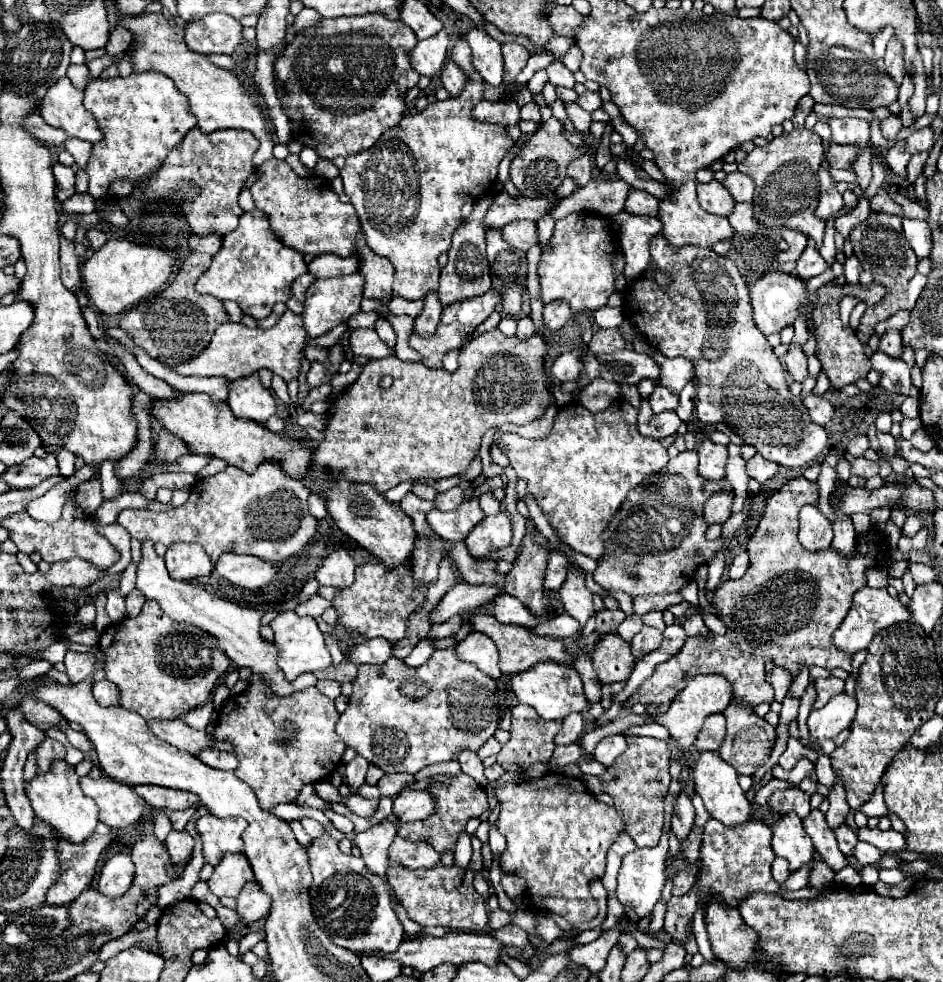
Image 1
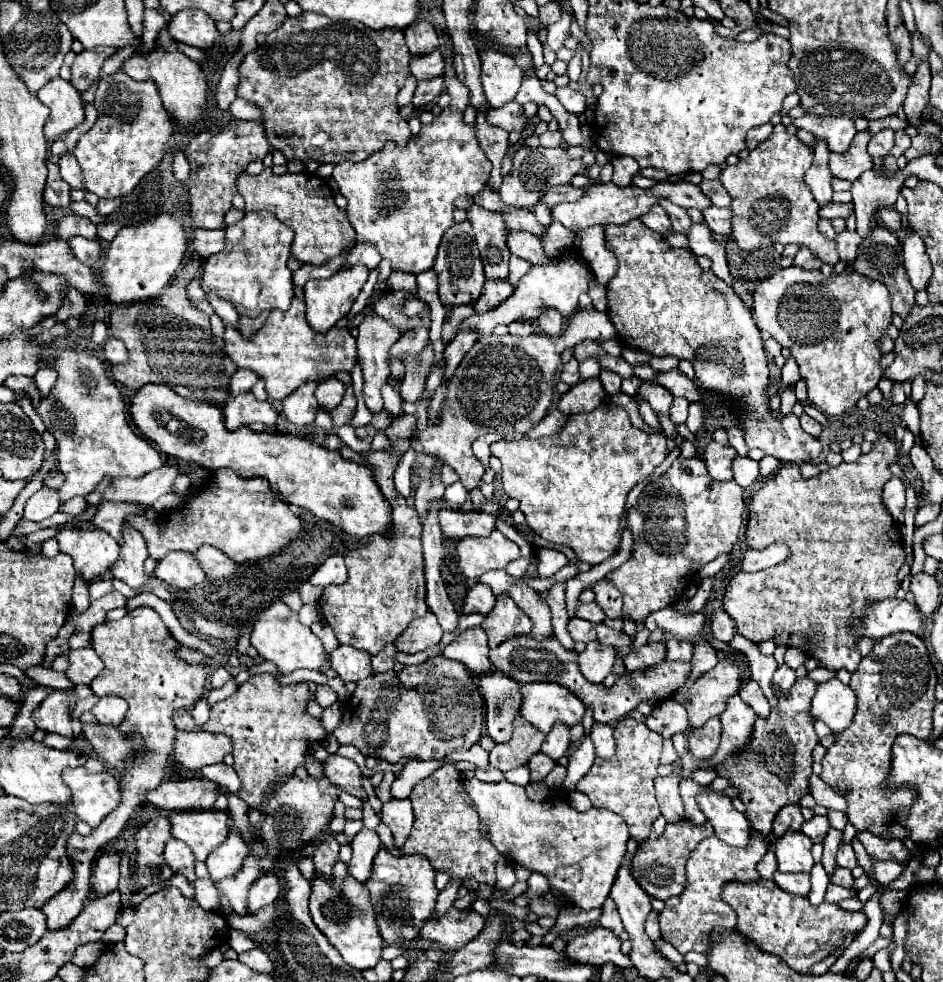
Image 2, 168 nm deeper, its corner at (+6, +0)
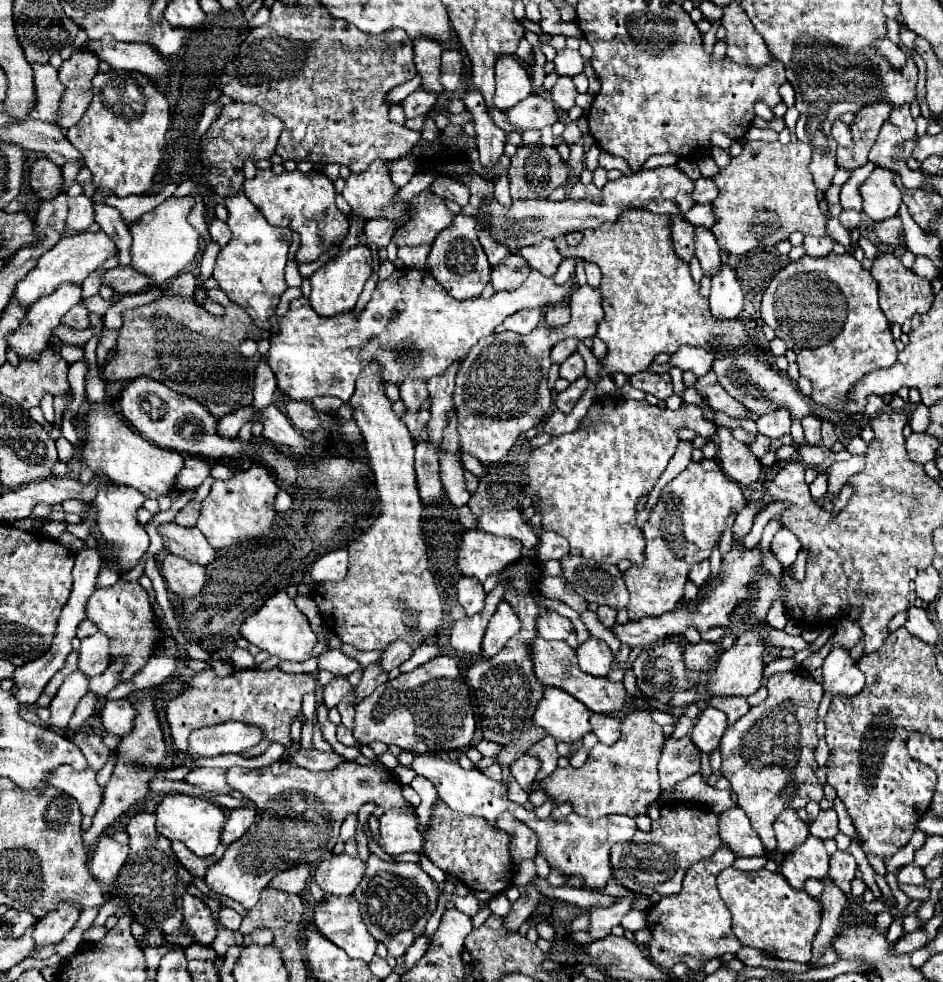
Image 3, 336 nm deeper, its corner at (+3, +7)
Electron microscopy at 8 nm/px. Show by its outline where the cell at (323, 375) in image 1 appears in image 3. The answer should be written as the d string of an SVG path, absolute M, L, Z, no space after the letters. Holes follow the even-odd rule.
M289 400L287 402L287 416L293 422L293 426L303 432L313 432L319 426L319 414L317 414L317 410L313 410L311 402Z

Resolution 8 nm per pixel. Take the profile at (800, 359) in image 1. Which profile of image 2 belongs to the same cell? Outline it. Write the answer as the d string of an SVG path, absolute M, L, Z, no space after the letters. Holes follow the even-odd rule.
M786 387L784 393L782 393L782 405L780 405L780 411L782 411L784 415L790 413L796 401L798 401L798 399L796 399L796 395L794 395L794 387Z

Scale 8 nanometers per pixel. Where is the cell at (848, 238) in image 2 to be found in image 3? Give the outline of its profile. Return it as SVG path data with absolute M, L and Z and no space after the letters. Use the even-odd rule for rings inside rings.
M843 210L843 212L839 214L839 220L841 220L841 224L843 224L847 230L853 230L853 228L859 226L861 214L859 214L857 210Z

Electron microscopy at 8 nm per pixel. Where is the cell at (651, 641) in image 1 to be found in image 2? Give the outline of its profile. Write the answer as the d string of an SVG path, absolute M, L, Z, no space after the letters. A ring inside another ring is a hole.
M646 643L640 649L636 649L630 655L626 655L624 665L626 665L628 671L646 669L650 665L656 665L658 661L664 661L664 653L666 653L664 643Z

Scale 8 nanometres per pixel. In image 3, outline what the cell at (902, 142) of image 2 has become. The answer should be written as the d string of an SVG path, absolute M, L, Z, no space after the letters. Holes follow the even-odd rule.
M903 104L899 108L893 108L893 112L889 116L889 122L895 124L901 130L901 134L903 134L905 140L909 140L909 138L915 136L915 120L911 116L909 104Z

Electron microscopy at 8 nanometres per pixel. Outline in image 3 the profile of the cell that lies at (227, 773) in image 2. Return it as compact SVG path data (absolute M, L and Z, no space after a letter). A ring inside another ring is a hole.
M279 760L257 770L229 768L227 782L231 788L239 788L245 798L253 800L257 812L263 812L263 818L255 818L241 840L227 846L223 858L209 868L205 884L213 894L229 896L245 908L257 904L261 890L265 890L279 872L299 864L315 864L331 856L339 838L339 826L349 814L357 814L363 804L375 804L383 810L411 810L411 804L401 794L399 778L379 762L367 766L343 762L327 772L309 772Z

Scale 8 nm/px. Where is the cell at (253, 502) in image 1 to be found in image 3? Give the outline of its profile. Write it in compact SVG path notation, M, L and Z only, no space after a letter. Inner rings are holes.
M257 464L247 472L235 468L233 478L213 482L209 496L203 500L197 528L213 548L227 548L235 542L247 542L249 538L259 536L275 526L277 512L271 508L271 500L277 490L279 486L275 484L267 468Z

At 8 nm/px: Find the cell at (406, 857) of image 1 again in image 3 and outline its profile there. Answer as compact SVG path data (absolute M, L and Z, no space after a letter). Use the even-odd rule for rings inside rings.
M371 854L367 860L365 876L361 878L353 896L359 902L369 934L387 946L389 956L401 958L407 948L425 932L425 924L437 908L439 892L437 884L423 872L419 864L387 862L377 854Z

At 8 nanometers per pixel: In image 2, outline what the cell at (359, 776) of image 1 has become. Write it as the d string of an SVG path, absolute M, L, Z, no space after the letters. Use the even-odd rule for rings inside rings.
M330 755L324 761L324 773L330 779L330 783L338 785L346 793L356 795L360 799L366 797L366 791L362 787L362 771L354 761L338 757L338 755Z

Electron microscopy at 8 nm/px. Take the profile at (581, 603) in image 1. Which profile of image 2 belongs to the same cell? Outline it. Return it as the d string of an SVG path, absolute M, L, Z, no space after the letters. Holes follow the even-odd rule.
M578 601L576 617L586 619L586 621L590 621L590 623L602 623L602 621L606 619L604 613L602 613L602 609L600 609L596 603L582 603L582 601Z

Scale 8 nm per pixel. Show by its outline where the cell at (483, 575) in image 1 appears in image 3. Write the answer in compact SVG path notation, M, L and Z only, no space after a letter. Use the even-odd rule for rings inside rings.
M545 610L545 614L537 618L537 634L545 640L567 640L569 632L573 632L571 620L559 616L555 610Z

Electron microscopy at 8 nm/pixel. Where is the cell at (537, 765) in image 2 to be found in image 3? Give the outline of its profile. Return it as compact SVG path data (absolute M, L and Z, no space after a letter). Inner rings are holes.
M521 756L519 760L515 760L509 768L513 778L519 782L519 786L523 790L527 790L533 782L535 782L535 774L537 774L537 766L541 766L537 762L537 758L529 758L529 756Z

